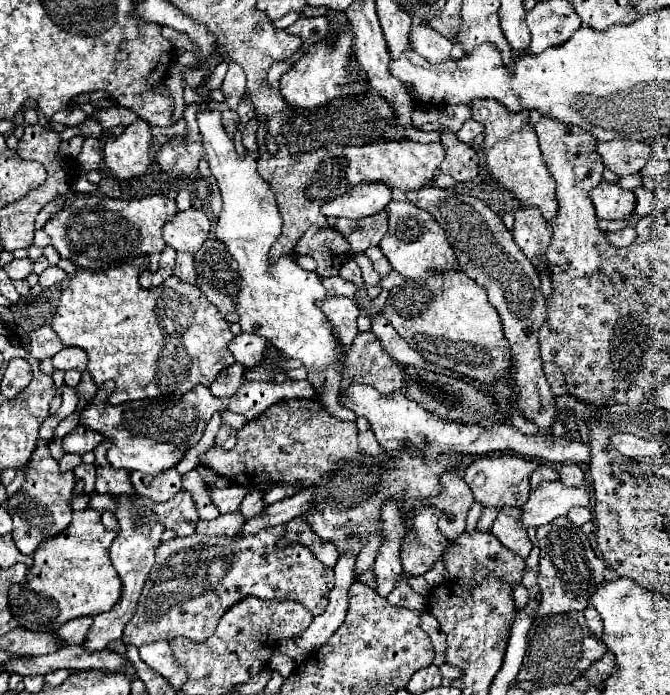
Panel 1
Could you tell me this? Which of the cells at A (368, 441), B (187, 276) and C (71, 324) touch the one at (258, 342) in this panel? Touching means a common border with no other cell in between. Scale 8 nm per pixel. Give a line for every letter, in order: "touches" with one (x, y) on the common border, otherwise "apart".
A: apart
B: apart
C: touches (229, 349)

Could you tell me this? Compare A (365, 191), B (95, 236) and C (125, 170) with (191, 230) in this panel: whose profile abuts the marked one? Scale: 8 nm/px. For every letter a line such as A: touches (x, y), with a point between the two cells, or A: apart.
A: apart
B: touches (165, 225)
C: apart

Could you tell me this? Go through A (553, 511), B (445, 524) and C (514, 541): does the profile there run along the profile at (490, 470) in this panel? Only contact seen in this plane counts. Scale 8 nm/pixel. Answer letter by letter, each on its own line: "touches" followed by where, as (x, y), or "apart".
A: touches (528, 497)
B: touches (467, 485)
C: touches (509, 506)

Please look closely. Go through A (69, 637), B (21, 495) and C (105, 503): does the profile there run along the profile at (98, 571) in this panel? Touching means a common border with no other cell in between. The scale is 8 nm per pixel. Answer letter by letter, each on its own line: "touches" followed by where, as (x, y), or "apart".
A: touches (72, 620)
B: touches (68, 524)
C: touches (98, 509)

